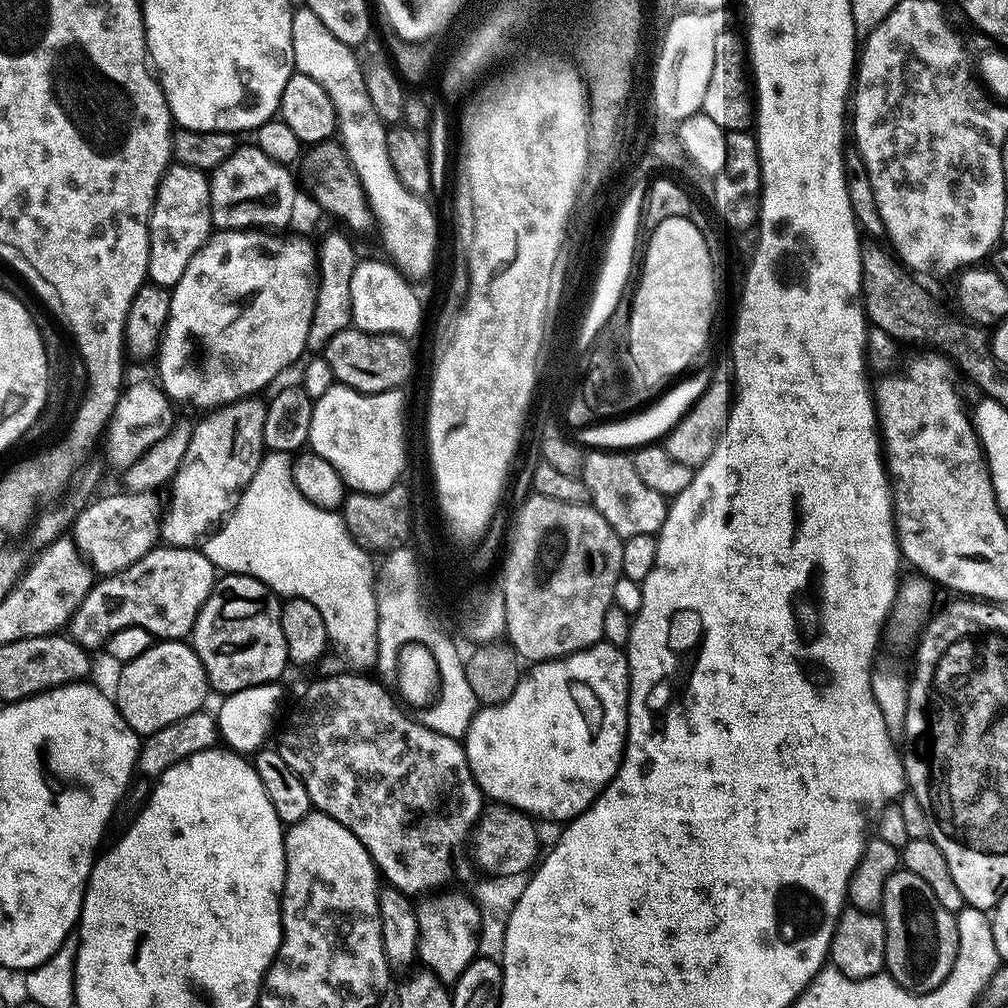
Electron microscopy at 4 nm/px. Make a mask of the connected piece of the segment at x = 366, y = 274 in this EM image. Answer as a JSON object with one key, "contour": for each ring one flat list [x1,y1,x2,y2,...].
{"contour":[[364,259,357,261,350,282,351,325,366,333,390,333,407,340,413,339,412,336,417,334,422,324,422,304,411,284,413,283,389,261]]}

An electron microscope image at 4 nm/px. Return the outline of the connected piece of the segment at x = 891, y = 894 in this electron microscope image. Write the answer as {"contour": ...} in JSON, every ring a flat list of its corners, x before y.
{"contour":[[898,870,886,878,882,919,886,930,886,958,884,966,887,975,897,980,908,992,929,992,939,986,946,974,950,974,950,966,954,966,954,958,958,954,958,926,953,912,938,903,938,898,930,891,930,886,917,878,915,874]]}

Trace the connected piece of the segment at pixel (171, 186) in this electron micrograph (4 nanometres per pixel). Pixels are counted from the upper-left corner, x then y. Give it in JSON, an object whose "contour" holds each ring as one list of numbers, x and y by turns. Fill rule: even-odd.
{"contour":[[171,163,164,171,158,186,156,201,148,219,150,254,148,255,148,280,171,290,186,274,186,266,200,247,205,244,214,229,210,210,209,173,194,166]]}

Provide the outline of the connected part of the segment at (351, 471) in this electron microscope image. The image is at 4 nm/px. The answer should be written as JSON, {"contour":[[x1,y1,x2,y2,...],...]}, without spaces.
{"contour":[[333,383,319,397,315,397,310,418,308,444,345,482,352,492,385,492,401,479,404,472,404,396,400,388,388,392,359,392,344,384]]}

